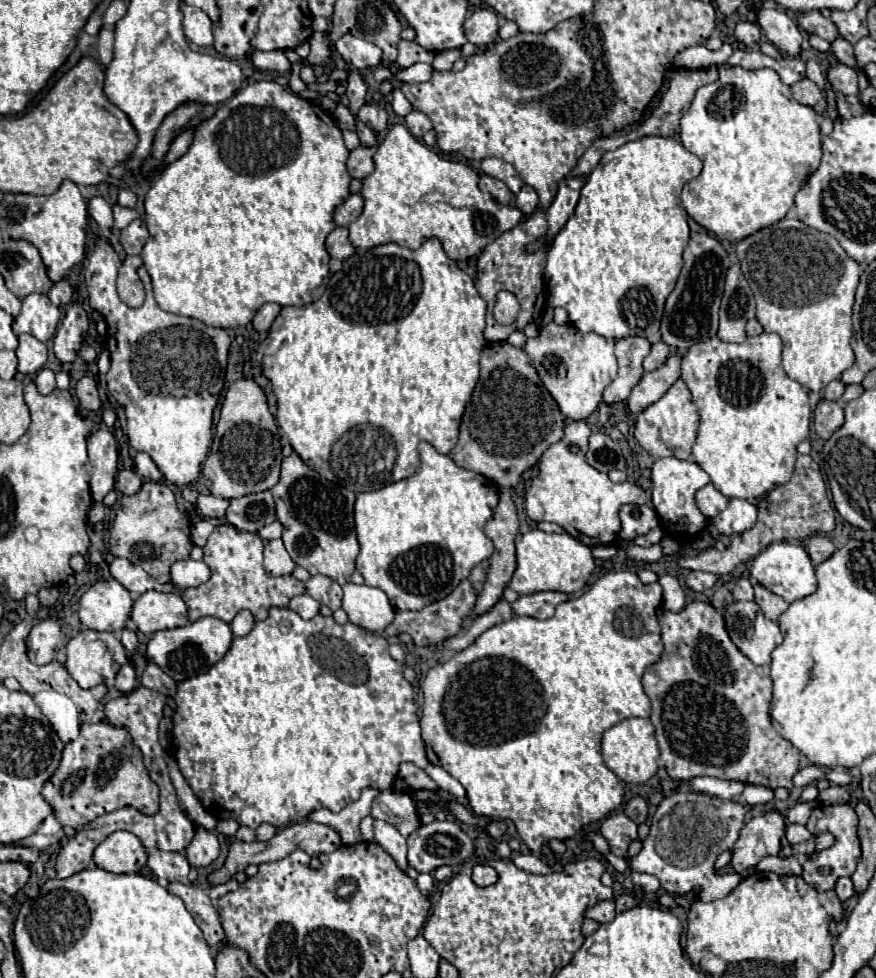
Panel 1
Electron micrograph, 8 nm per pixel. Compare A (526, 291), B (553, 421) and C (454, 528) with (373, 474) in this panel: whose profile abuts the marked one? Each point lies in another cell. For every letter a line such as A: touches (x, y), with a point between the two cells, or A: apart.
A: touches (485, 311)
B: touches (469, 399)
C: touches (414, 472)

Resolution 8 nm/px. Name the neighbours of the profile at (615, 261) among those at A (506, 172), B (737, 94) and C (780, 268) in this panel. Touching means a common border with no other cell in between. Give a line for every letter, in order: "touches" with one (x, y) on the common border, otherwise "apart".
A: apart
B: touches (691, 179)
C: apart

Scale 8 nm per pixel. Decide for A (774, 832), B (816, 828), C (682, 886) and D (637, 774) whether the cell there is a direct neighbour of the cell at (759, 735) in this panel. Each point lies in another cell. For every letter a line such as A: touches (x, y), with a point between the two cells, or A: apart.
A: apart
B: apart
C: touches (760, 785)
D: touches (655, 738)

